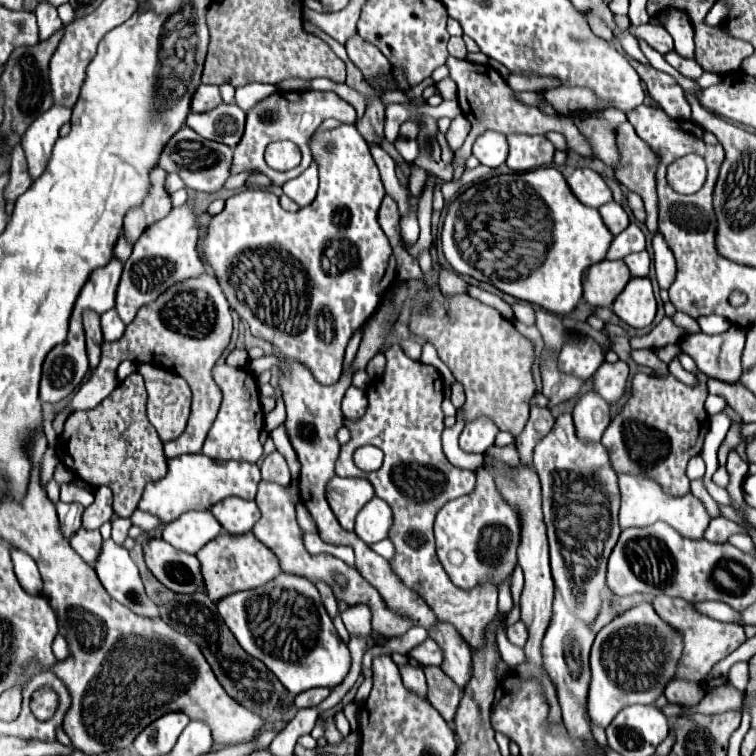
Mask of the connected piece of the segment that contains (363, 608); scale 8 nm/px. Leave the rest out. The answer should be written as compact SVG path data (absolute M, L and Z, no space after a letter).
M355 604L349 606L347 610L343 610L343 622L349 630L349 634L361 634L361 636L369 636L371 634L371 608L367 604Z

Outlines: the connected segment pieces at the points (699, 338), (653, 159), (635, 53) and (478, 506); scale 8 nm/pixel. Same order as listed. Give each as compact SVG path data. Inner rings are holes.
M732 324L723 334L691 334L681 350L689 354L697 368L713 378L723 382L735 382L741 378L741 352L745 346L745 334L748 330Z
M623 122L617 128L617 144L621 150L621 168L615 170L617 180L627 186L631 192L637 192L645 200L647 210L647 228L651 234L657 230L659 204L655 190L655 174L659 166L659 154L651 152L651 148L633 132L629 122Z
M621 40L621 44L623 44L625 52L627 52L631 58L635 58L637 62L641 62L641 64L649 66L649 60L647 60L647 58L645 58L645 54L641 52L641 48L639 48L639 42L637 42L637 40Z
M485 456L485 462L475 470L475 476L477 476L475 490L467 496L447 502L437 514L437 520L435 520L437 556L439 556L445 572L449 574L451 582L457 588L475 588L475 586L487 584L487 582L493 586L503 584L503 580L511 580L513 570L517 566L517 548L519 548L519 540L521 540L521 512L513 504L503 500L503 496L495 484L497 474L515 474L515 470L499 458Z

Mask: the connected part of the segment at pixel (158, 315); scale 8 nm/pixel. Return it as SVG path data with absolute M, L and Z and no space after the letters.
M213 274L189 278L181 284L175 284L167 292L163 292L155 302L143 306L119 340L103 342L101 362L95 368L93 378L79 386L79 390L69 400L69 406L73 412L95 408L105 396L109 396L117 388L119 382L116 372L123 360L131 360L133 364L147 362L151 366L163 366L183 376L193 392L189 424L179 438L165 442L165 456L171 458L201 452L201 446L223 400L219 386L215 384L215 380L211 380L211 368L217 364L219 356L227 348L231 330L233 330L231 308Z

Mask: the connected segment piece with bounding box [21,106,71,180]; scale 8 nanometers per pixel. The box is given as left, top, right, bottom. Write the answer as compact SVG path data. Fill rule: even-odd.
M53 106L45 114L41 114L23 134L21 146L33 180L37 180L45 172L47 158L51 156L51 148L59 138L59 128L65 122L69 122L69 118L71 118L71 108Z

